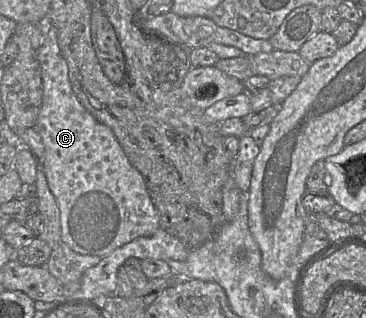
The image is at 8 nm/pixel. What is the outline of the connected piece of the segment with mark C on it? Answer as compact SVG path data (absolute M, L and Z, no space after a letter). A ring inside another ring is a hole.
M46 25L42 32L42 44L36 53L37 59L41 67L41 76L43 83L42 104L38 117L35 123L35 128L39 133L42 143L44 145L44 157L41 161L44 174L47 178L48 186L53 196L55 197L59 211L61 223L61 242L67 244L74 252L82 255L93 255L104 257L114 251L116 248L123 246L139 237L151 236L160 228L159 213L154 207L151 198L147 192L145 180L140 172L135 169L129 162L122 147L120 146L117 138L111 128L98 122L78 101L75 96L69 80L69 70L67 61L62 56L60 47L58 45L58 38L56 29L51 25Z

